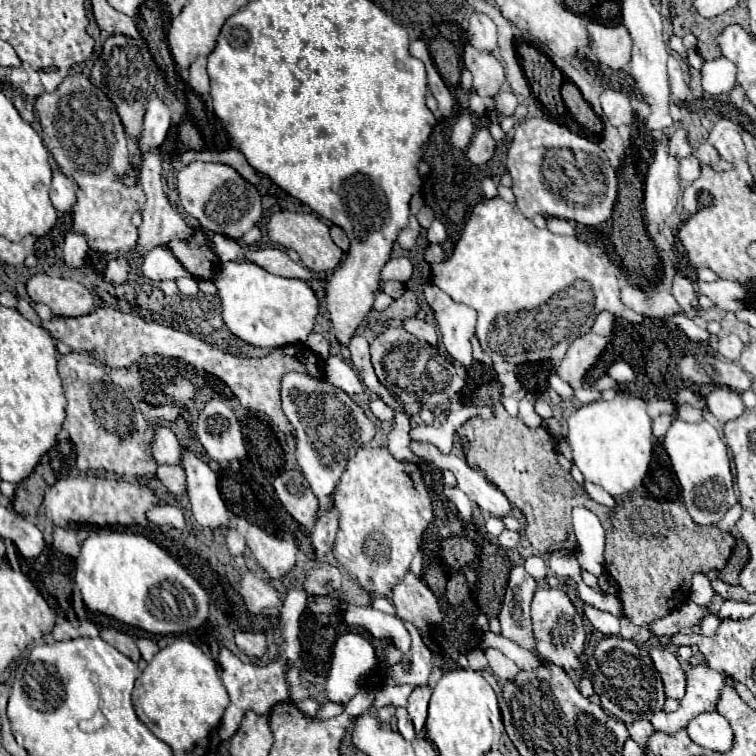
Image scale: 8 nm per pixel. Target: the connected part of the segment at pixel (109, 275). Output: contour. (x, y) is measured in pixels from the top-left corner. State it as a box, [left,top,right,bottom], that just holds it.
[104,258,130,284]

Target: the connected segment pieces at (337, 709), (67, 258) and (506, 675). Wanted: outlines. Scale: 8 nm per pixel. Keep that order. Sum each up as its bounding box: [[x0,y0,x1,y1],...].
[[316,702,344,720],[62,232,88,268],[484,648,518,682]]

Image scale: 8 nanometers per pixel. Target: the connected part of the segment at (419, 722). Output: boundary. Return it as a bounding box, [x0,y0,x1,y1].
[408,688,432,736]

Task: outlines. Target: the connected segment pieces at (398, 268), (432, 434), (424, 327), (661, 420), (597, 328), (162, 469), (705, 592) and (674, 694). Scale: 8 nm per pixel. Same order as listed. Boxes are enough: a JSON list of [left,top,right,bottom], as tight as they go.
[[382,258,413,283],[410,422,454,454],[404,318,438,346],[652,414,672,438],[590,311,615,349],[156,464,186,494],[690,572,714,606],[650,648,686,700]]

